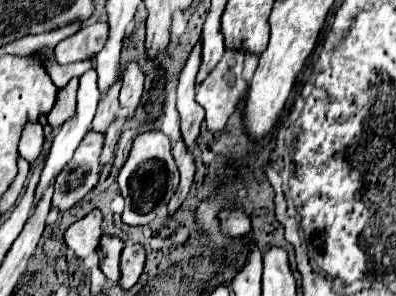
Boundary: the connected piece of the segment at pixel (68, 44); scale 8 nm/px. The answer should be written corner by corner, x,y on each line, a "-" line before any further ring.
94,22
82,30
78,30
74,36
62,40
54,48
54,56
58,64
70,64
78,60
94,58
100,48
104,48
108,40
108,22

